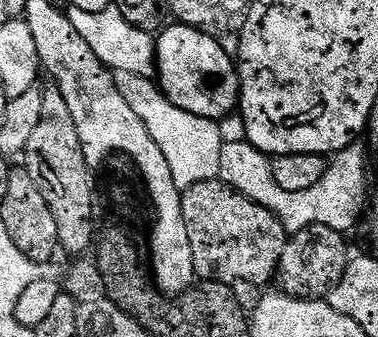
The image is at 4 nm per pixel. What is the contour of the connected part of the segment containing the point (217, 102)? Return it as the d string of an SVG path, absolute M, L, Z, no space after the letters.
M181 23L167 24L157 34L156 81L162 94L180 111L221 122L239 108L238 66L222 44L219 38Z

